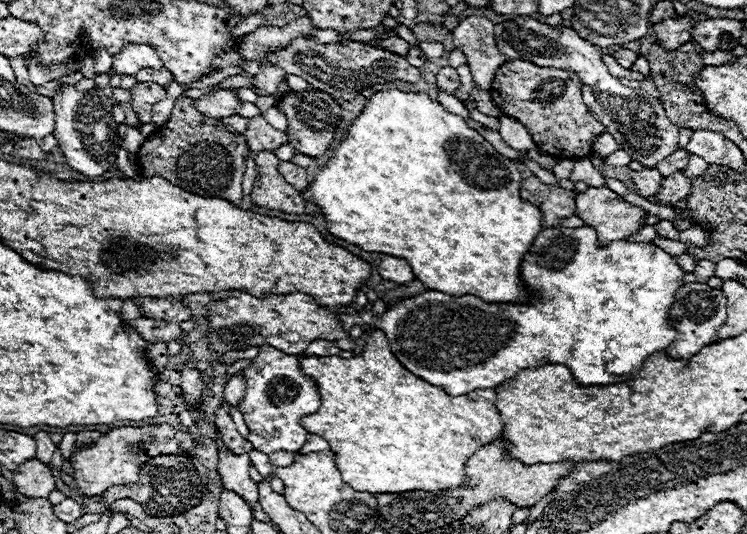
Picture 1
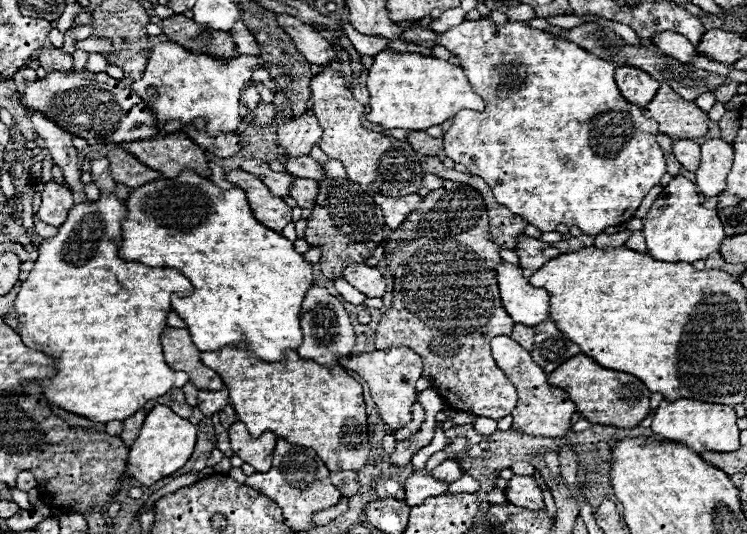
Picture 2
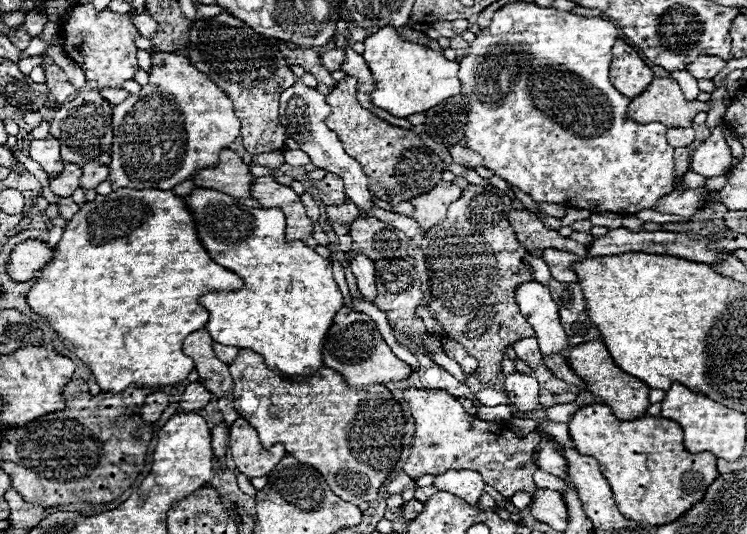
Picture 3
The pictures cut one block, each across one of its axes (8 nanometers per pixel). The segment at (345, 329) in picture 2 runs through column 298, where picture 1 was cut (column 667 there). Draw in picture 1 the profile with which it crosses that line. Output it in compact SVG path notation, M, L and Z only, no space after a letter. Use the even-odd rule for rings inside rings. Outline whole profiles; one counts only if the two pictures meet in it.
M690 282L690 284L680 286L680 290L676 292L676 298L670 306L668 316L670 316L670 322L672 322L674 330L680 334L680 338L678 338L676 344L668 346L664 352L672 358L692 358L704 346L712 344L712 338L716 336L716 330L724 324L726 298L716 288L710 288L710 286L698 284L698 282Z

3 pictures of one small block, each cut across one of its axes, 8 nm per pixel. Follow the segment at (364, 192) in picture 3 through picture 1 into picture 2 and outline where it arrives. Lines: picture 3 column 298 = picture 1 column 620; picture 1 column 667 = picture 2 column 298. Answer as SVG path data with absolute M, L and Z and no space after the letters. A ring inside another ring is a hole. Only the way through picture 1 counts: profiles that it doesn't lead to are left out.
M306 110L296 118L286 116L276 124L276 142L288 158L308 156L320 138L322 128L318 126L312 110Z

